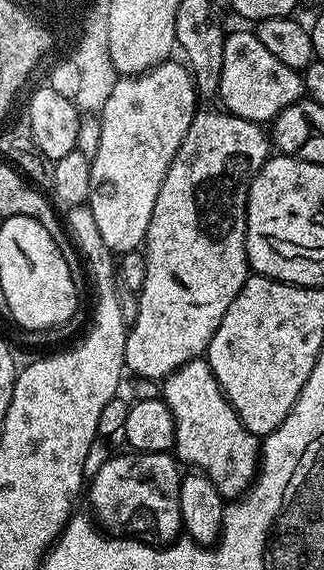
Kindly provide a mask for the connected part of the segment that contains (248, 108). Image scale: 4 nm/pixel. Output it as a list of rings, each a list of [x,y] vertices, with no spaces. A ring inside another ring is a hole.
[[[229,31],[225,35],[218,100],[219,103],[224,103],[221,105],[233,116],[246,118],[250,122],[264,126],[275,120],[278,113],[286,106],[290,106],[304,95],[304,82],[301,73],[295,68],[286,66],[286,62],[278,62],[278,58],[274,58],[274,54],[270,54],[270,50],[266,50],[266,46],[262,46],[262,42],[258,42],[255,31]]]

